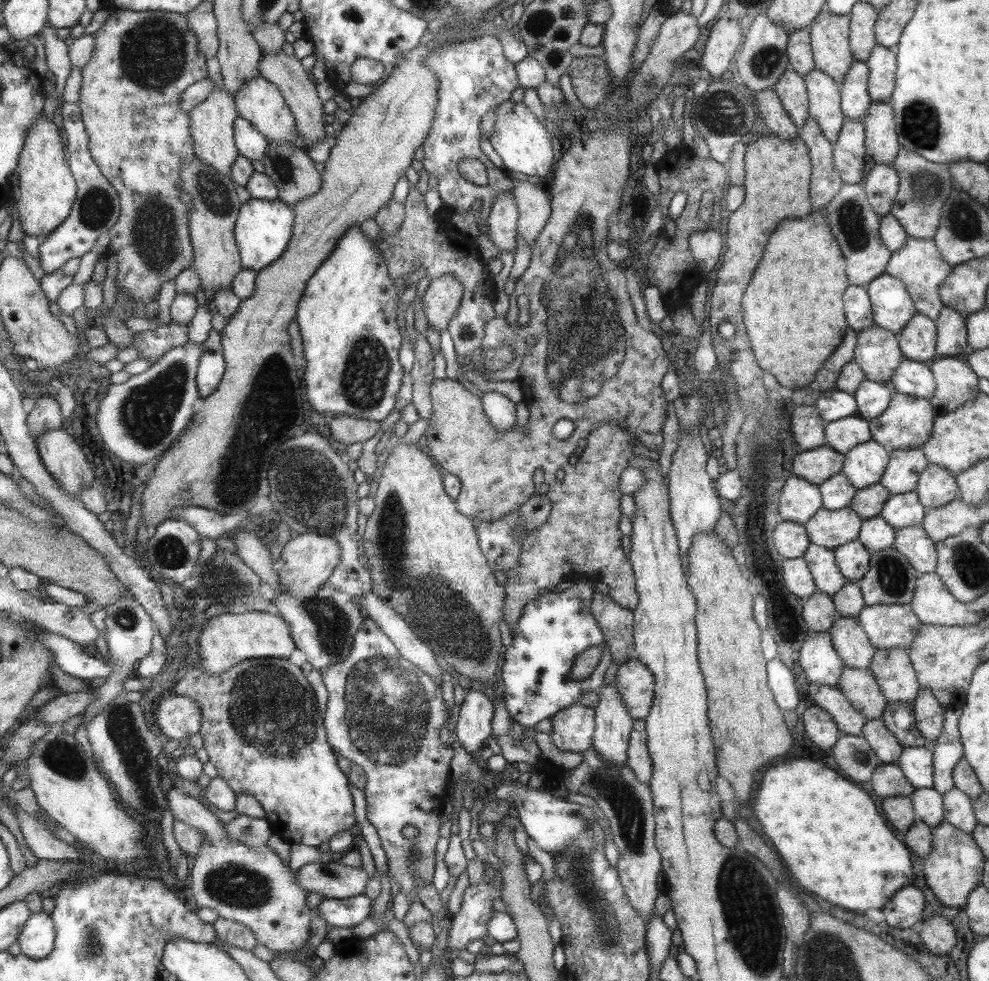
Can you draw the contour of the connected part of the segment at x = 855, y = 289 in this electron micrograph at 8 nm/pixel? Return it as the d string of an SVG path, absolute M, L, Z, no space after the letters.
M850 285L846 289L846 318L850 328L861 332L875 325L867 287Z

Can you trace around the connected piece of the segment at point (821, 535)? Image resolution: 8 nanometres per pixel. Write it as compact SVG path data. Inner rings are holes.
M850 507L840 510L822 508L803 525L812 544L836 551L839 546L859 540L863 521Z

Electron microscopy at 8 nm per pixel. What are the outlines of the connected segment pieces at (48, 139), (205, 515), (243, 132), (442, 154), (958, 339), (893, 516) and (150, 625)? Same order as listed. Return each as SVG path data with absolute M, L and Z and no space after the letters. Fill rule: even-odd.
M46 114L31 126L18 172L21 199L18 201L23 232L43 241L61 229L73 213L79 197L79 182L69 161L68 142L64 130Z
M188 506L188 508L176 508L173 518L188 522L197 530L198 534L216 540L222 534L227 533L222 523L222 515L214 510Z
M238 115L233 124L233 131L236 135L237 149L242 156L250 160L260 160L265 155L269 141L266 135L258 132L253 123Z
M484 35L439 46L437 51L427 54L425 65L438 78L438 102L429 134L421 144L424 151L422 166L430 175L438 178L437 190L444 206L452 206L452 212L458 214L479 211L476 220L480 224L488 220L495 196L513 190L509 175L496 167L480 150L480 120L484 114L508 100L512 90L518 88L515 64L506 58L504 46L496 36ZM465 158L476 158L484 163L488 185L466 181L460 175L458 164Z
M945 307L936 320L938 325L937 351L940 357L962 356L966 348L966 325L964 315L958 310Z
M913 491L890 496L880 515L897 531L907 526L922 526L926 510L920 502L920 496Z
M128 591L118 602L110 603L104 607L107 612L106 640L108 641L109 652L115 669L109 680L99 687L97 699L85 714L84 719L88 726L98 717L98 714L102 713L102 709L106 709L113 700L116 700L122 693L126 692L126 680L132 676L134 662L140 661L141 658L152 652L151 642L157 632L153 619L145 608L142 608L141 603L134 598L131 591Z

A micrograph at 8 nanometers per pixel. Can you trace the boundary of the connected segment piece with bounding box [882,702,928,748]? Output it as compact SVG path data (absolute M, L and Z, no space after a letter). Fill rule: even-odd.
M889 702L885 709L882 720L889 727L893 734L901 741L905 748L908 746L924 746L927 740L922 738L922 733L916 730L916 721L913 703L910 702Z

